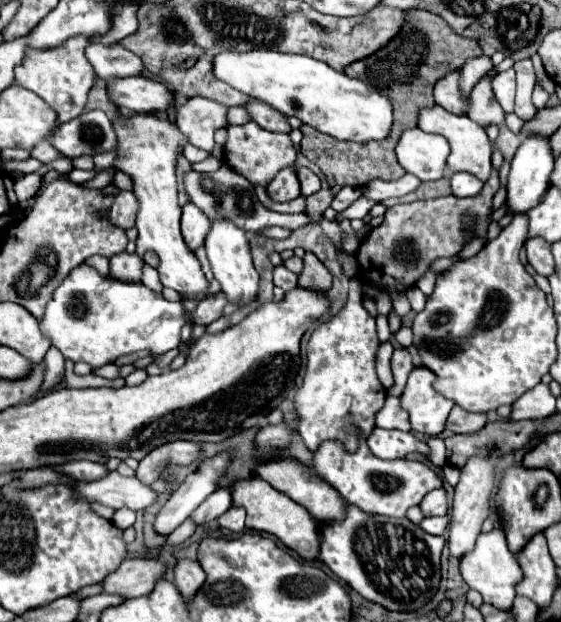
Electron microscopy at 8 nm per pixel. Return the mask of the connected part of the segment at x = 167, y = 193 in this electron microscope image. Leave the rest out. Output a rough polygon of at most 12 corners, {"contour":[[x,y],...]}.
{"contour":[[122,115],[114,167],[138,199],[136,253],[160,281],[208,293],[180,233],[176,161],[186,137],[154,115]]}

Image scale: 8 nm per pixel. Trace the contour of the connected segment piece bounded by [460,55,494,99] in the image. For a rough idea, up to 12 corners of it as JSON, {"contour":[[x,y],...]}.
{"contour":[[486,55],[468,61],[460,73],[462,97],[470,97],[472,87],[494,65]]}

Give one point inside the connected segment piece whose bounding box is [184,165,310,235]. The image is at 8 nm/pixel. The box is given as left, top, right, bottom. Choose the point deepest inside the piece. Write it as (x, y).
(221, 195)

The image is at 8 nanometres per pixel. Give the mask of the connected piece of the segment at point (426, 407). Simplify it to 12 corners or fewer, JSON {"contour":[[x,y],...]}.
{"contour":[[416,367],[400,397],[412,429],[440,435],[454,403]]}

